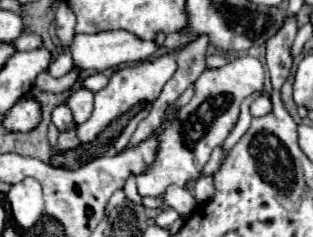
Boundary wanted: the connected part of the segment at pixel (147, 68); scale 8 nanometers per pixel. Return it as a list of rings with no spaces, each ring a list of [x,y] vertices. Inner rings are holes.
[[[161,54],[161,56],[155,56],[151,60],[137,62],[135,66],[125,66],[125,68],[115,70],[111,74],[111,78],[109,78],[109,84],[95,94],[95,108],[93,108],[89,120],[77,126],[77,138],[79,138],[79,142],[87,144],[87,142],[95,140],[117,116],[125,114],[139,100],[151,100],[151,102],[155,102],[157,96],[161,94],[165,82],[175,74],[175,70],[177,70],[177,62],[175,62],[173,54]]]

